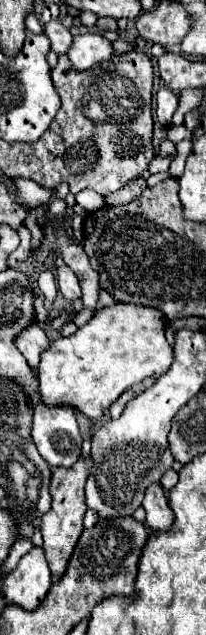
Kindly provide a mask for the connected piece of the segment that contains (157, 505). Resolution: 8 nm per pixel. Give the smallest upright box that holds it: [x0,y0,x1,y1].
[142,484,172,530]

